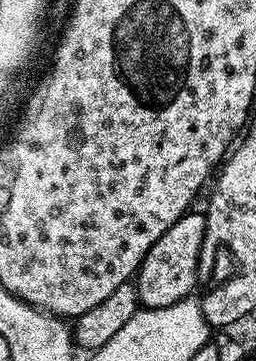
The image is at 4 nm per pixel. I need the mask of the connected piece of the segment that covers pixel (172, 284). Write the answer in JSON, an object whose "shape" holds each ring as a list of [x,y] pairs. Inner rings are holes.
{"shape":[[[198,210],[185,212],[174,226],[150,246],[146,258],[142,258],[134,283],[141,307],[164,309],[179,300],[189,299],[198,288],[198,258],[202,254],[202,238],[206,238],[206,218],[204,212]]]}

